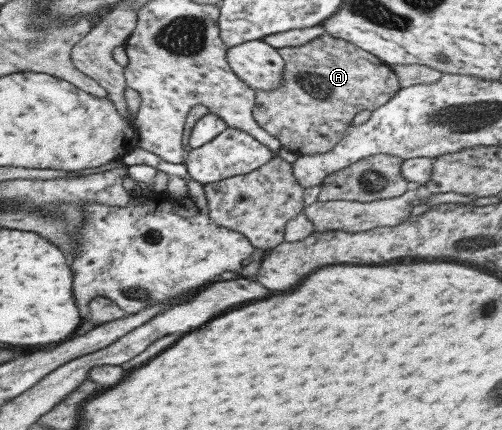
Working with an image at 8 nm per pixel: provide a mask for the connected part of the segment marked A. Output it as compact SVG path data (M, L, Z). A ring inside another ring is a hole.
M317 36L298 47L277 49L283 60L282 81L272 90L256 90L252 117L260 128L292 153L324 153L343 137L356 113L374 111L398 90L398 75L371 53L343 40Z

